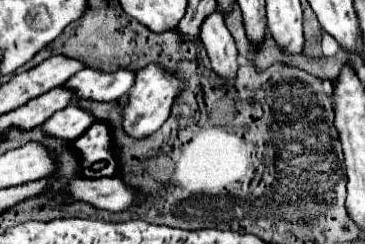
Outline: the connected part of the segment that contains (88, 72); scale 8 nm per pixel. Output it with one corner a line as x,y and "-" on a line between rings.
83,68
65,86
77,90
77,98
89,98
99,102
117,100
129,92
135,84
135,70
119,68
115,72
103,72
99,68

